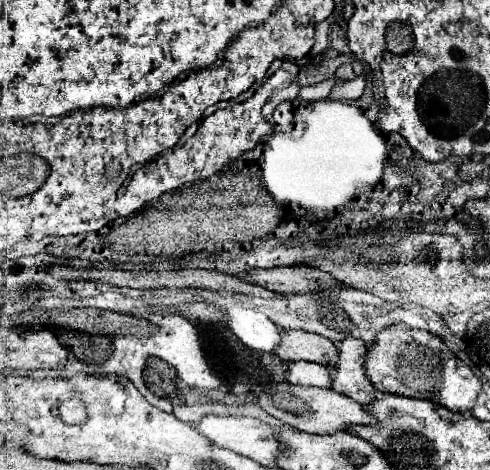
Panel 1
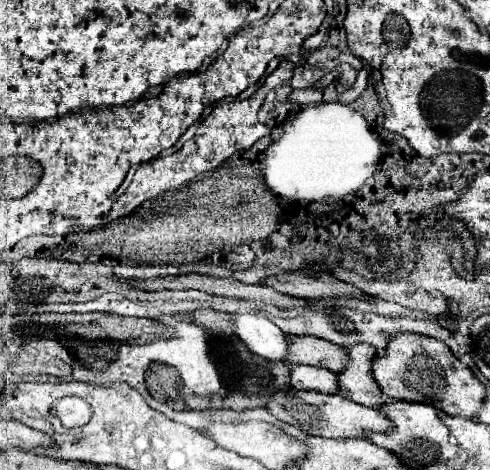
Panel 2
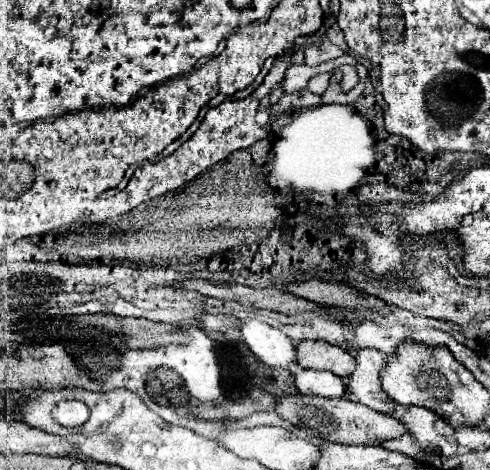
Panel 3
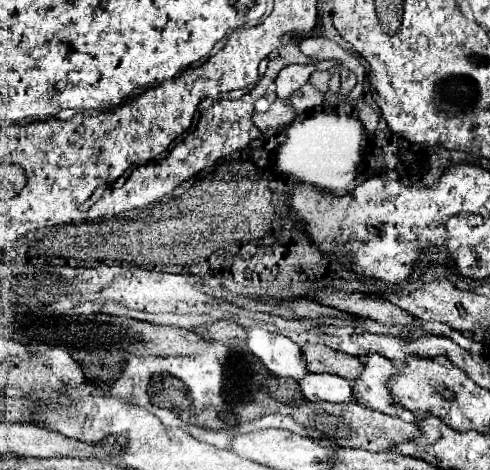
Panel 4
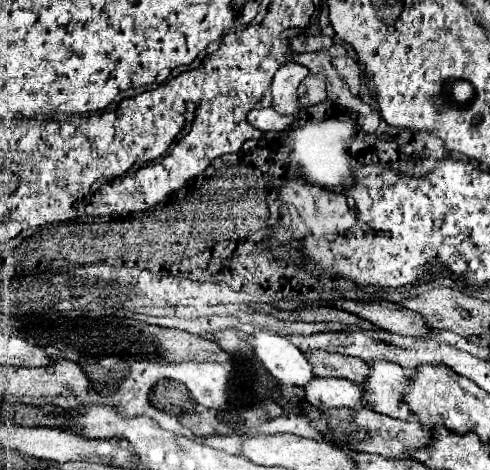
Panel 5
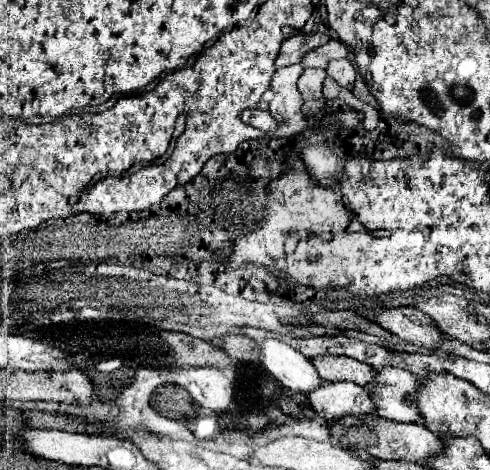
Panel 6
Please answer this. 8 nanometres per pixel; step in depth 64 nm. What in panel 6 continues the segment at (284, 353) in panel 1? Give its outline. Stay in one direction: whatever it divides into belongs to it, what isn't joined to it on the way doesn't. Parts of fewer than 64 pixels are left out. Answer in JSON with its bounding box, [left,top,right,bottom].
[312,356,374,386]

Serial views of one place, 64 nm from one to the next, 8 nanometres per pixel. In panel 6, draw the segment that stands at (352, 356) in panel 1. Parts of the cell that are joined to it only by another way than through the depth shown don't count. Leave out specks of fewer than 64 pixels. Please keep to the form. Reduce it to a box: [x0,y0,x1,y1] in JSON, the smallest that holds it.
[370,366,420,422]

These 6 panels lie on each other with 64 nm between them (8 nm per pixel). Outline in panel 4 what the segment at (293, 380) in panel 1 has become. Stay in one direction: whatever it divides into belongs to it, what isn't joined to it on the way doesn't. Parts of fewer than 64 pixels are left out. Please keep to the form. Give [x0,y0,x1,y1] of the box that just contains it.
[298,372,352,402]

